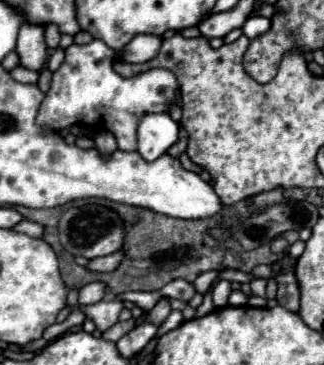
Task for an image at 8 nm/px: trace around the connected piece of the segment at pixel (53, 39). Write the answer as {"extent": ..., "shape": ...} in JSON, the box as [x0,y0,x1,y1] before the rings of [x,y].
{"extent":[43,23,61,49],"shape":[[[47,23],[43,29],[45,29],[45,43],[47,43],[47,47],[49,47],[49,49],[59,47],[59,37],[61,37],[61,33],[59,33],[57,25]]]}

